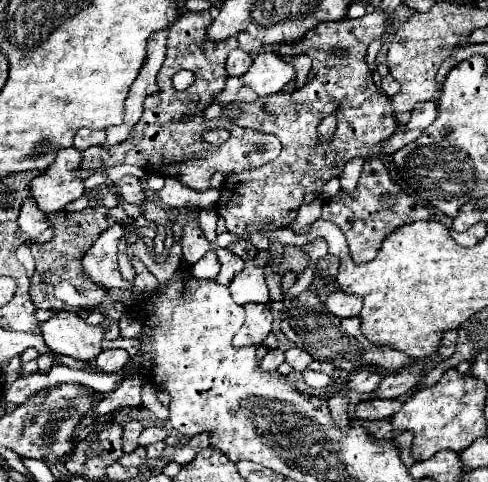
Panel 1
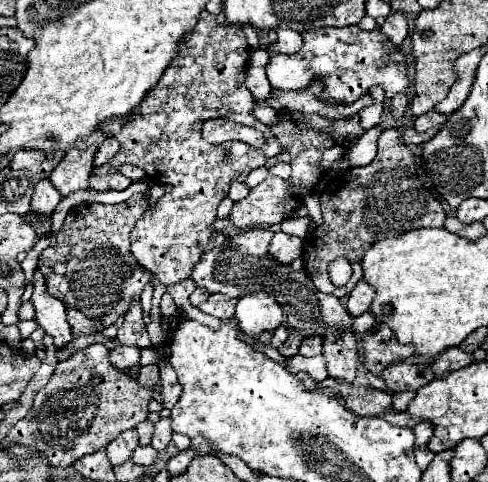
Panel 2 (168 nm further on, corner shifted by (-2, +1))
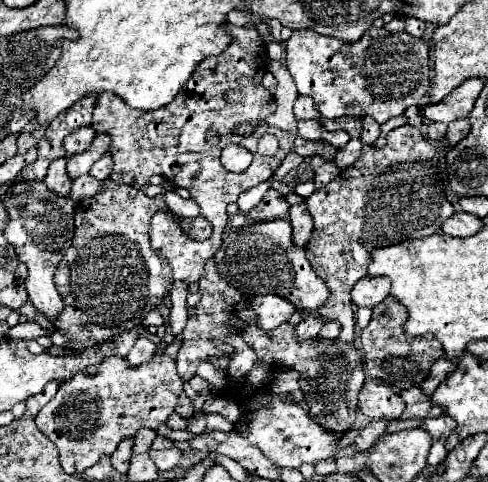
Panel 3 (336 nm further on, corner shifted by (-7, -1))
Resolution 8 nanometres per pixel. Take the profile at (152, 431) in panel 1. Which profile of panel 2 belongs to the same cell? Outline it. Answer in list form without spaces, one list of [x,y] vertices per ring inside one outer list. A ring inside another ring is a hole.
[[[144,420],[142,424],[138,424],[138,436],[140,436],[140,444],[144,446],[144,444],[150,444],[150,440],[152,440],[152,432],[154,432],[154,424],[152,422],[148,422],[148,420]]]

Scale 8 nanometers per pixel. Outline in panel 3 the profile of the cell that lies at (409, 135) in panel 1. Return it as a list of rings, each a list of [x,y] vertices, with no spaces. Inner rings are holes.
[[[461,118],[461,120],[455,120],[449,124],[449,130],[447,130],[447,142],[449,144],[457,144],[461,138],[465,138],[471,130],[471,122],[469,118]]]

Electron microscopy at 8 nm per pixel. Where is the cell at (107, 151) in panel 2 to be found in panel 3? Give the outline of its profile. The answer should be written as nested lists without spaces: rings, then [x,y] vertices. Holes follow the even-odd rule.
[[[101,156],[95,164],[93,164],[93,168],[91,168],[91,176],[93,178],[97,178],[97,180],[107,180],[109,178],[109,174],[111,174],[111,166],[113,166],[113,160],[111,160],[111,156]]]

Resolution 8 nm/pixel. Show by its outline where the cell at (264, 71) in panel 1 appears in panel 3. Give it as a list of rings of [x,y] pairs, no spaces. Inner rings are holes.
[[[375,26],[357,42],[321,36],[313,30],[293,32],[285,42],[285,66],[299,94],[311,96],[323,118],[371,116],[385,124],[409,106],[419,106],[431,88],[427,42],[407,32],[389,32]]]

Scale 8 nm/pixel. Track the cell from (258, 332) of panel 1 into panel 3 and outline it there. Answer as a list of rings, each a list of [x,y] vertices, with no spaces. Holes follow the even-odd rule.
[[[265,294],[265,296],[255,296],[251,302],[253,310],[257,312],[257,324],[263,330],[273,330],[279,324],[287,322],[293,312],[295,306],[291,306],[291,302],[287,302],[285,298],[279,298],[277,294]]]

